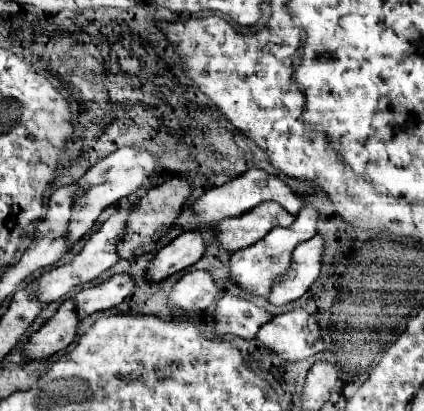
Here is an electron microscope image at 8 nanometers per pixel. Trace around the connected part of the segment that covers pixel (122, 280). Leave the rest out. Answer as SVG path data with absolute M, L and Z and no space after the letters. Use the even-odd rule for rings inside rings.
M117 274L97 286L77 292L71 300L75 302L75 310L79 318L85 318L91 316L93 312L101 312L117 306L119 302L123 302L125 296L131 294L131 290L133 290L133 278L127 274Z

